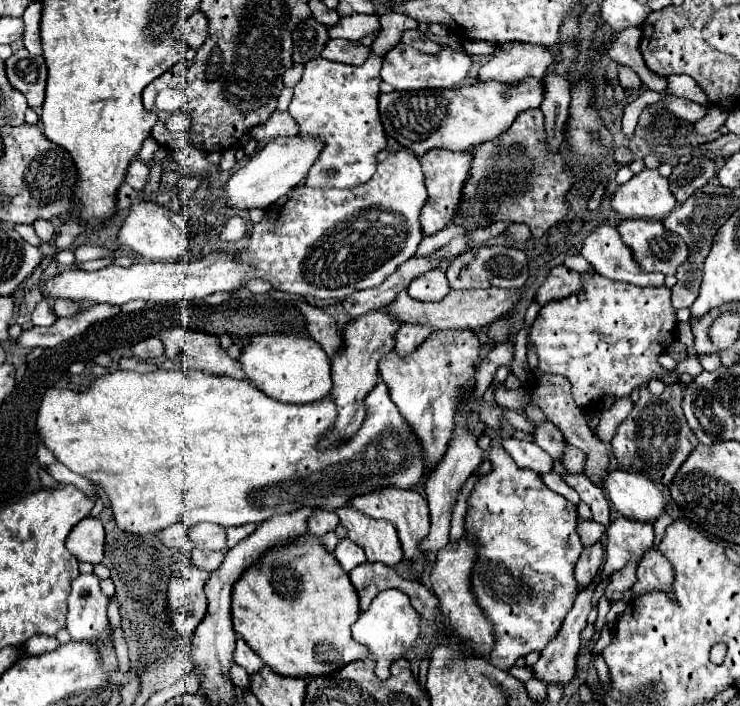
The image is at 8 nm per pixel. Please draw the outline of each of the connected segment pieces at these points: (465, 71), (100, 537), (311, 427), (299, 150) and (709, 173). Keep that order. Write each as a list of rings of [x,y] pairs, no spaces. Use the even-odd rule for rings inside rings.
[[[399,43],[383,57],[381,79],[391,83],[395,89],[451,89],[469,75],[471,63],[471,55],[467,55],[463,49],[441,49],[441,53],[437,55],[427,55],[413,49],[411,45]]]
[[[97,517],[81,519],[67,537],[67,549],[77,557],[77,561],[87,563],[101,563],[103,561],[103,545],[105,545],[105,531],[103,523]]]
[[[161,367],[161,369],[151,371],[151,373],[135,373],[135,371],[105,373],[105,375],[97,377],[85,391],[49,389],[45,393],[43,405],[37,413],[37,433],[43,441],[43,445],[57,457],[57,461],[61,461],[73,473],[79,473],[79,475],[91,479],[93,483],[97,483],[107,493],[107,499],[109,499],[109,505],[111,505],[111,511],[113,511],[113,519],[115,519],[119,529],[135,533],[135,535],[147,535],[147,533],[159,533],[163,529],[167,529],[169,525],[177,523],[177,521],[181,521],[187,527],[195,527],[197,523],[203,523],[203,521],[217,523],[221,527],[237,527],[237,525],[245,525],[245,523],[263,523],[271,515],[291,513],[291,511],[295,511],[299,507],[305,507],[305,505],[323,507],[323,509],[347,507],[351,497],[369,493],[369,491],[379,489],[383,485],[397,485],[401,489],[413,489],[413,485],[425,475],[425,465],[423,465],[423,459],[421,459],[421,447],[419,447],[415,435],[411,433],[409,425],[405,423],[405,419],[397,411],[395,403],[391,401],[387,385],[383,381],[379,381],[373,387],[373,391],[367,395],[365,407],[367,407],[367,417],[365,417],[361,429],[347,443],[343,443],[339,449],[335,447],[331,451],[321,453],[317,449],[317,443],[333,427],[335,417],[337,417],[337,407],[329,397],[325,397],[325,399],[321,399],[313,405],[287,405],[287,403],[269,399],[265,393],[261,393],[249,381],[231,379],[231,377],[217,377],[217,375],[203,373],[203,371],[189,371],[189,369],[183,371],[183,369],[163,369]]]
[[[277,137],[271,139],[261,151],[257,151],[247,165],[237,169],[227,185],[225,185],[225,197],[229,199],[231,205],[237,205],[239,209],[267,209],[273,205],[279,197],[287,195],[299,181],[307,177],[307,171],[315,163],[323,149],[323,143],[315,137]]]
[[[693,157],[687,165],[679,163],[673,167],[673,173],[667,177],[671,193],[677,203],[685,203],[687,197],[705,185],[715,173],[715,161],[709,157]]]

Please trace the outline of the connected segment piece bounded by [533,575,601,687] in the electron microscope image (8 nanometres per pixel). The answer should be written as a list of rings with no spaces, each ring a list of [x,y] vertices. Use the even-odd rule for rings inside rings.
[[[599,575],[593,579],[591,585],[587,585],[587,589],[579,591],[573,609],[569,611],[569,615],[565,617],[565,623],[561,627],[561,631],[557,633],[557,637],[541,651],[539,661],[533,665],[533,671],[537,675],[537,679],[541,679],[545,685],[559,685],[559,687],[567,687],[569,681],[575,675],[575,659],[577,659],[577,651],[579,651],[579,643],[581,643],[581,631],[587,625],[587,617],[591,613],[591,599],[595,593],[595,587],[601,583]]]

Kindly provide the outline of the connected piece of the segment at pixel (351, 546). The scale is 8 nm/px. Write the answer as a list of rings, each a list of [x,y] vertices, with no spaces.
[[[351,539],[339,541],[339,545],[335,547],[333,555],[337,557],[337,561],[341,563],[341,567],[343,567],[345,571],[351,571],[353,567],[357,567],[357,565],[361,565],[361,563],[367,561],[363,549],[361,549],[359,545],[355,545]]]

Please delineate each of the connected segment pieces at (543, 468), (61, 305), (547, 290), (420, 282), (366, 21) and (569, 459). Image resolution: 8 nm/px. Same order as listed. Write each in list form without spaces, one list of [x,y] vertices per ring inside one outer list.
[[[503,439],[501,447],[513,457],[513,461],[519,467],[525,469],[533,469],[539,475],[545,475],[553,469],[553,459],[547,451],[543,451],[537,443],[529,443],[529,441],[519,441],[519,439]]]
[[[67,299],[55,301],[53,303],[53,313],[57,317],[73,317],[75,313],[79,313],[79,305],[75,301],[67,301]]]
[[[557,265],[551,269],[545,283],[537,289],[533,301],[537,301],[539,305],[545,305],[555,299],[565,299],[571,293],[577,293],[579,289],[581,289],[579,273],[573,269],[567,269],[565,265]]]
[[[435,269],[411,281],[407,293],[419,301],[441,301],[441,297],[449,293],[449,283],[445,273],[441,269]]]
[[[351,15],[351,17],[341,17],[333,27],[327,27],[327,35],[331,39],[341,37],[349,41],[359,41],[365,35],[375,35],[379,31],[379,17],[371,15]]]
[[[566,443],[562,463],[569,473],[576,474],[584,471],[586,457],[583,452],[579,452],[575,446]]]

